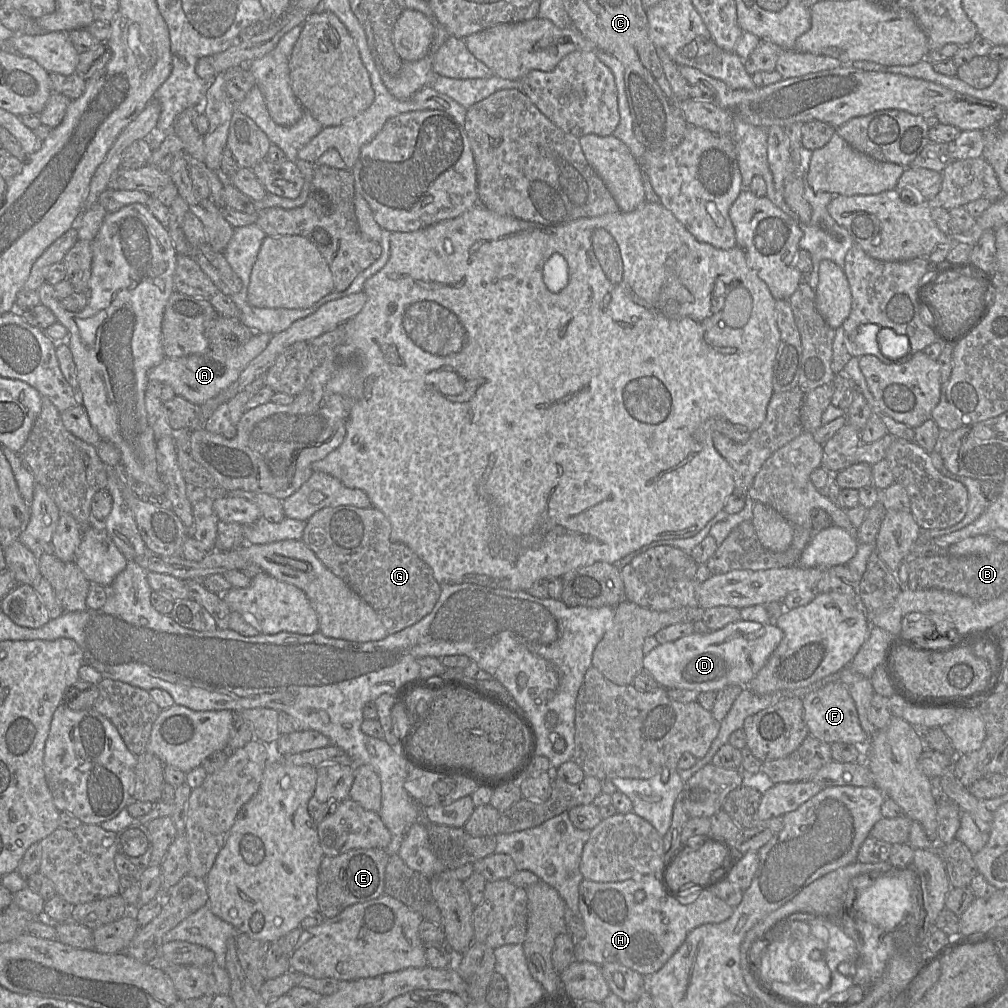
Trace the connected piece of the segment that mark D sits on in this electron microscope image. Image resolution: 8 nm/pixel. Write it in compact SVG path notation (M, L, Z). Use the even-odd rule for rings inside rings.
M740 620L709 634L691 634L678 640L658 645L643 661L644 670L649 672L660 686L666 689L687 689L717 692L728 685L747 685L763 668L770 655L783 639L783 631L775 624L761 624Z

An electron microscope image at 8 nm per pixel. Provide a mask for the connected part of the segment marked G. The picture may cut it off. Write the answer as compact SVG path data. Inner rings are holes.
M327 507L307 521L302 536L323 565L340 577L379 615L388 635L414 625L437 603L441 587L431 568L408 546L391 541L391 524L379 509Z

